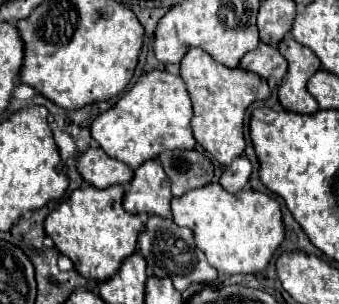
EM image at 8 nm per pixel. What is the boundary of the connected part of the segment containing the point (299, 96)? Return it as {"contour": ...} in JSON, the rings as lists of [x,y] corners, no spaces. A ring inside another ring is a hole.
{"contour":[[[287,34],[277,48],[289,62],[289,72],[279,88],[279,102],[289,112],[317,112],[319,106],[317,100],[307,92],[307,82],[321,68],[319,58],[309,48],[295,42],[291,34]]]}

